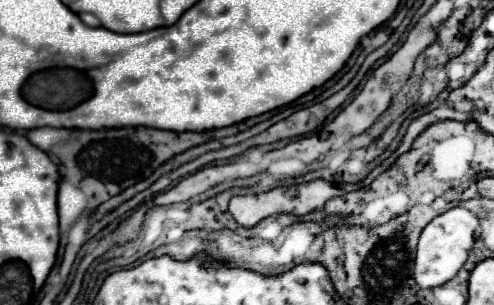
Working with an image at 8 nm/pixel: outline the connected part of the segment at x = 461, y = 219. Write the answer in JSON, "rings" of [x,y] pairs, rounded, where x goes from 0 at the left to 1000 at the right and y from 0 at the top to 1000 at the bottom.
{"rings":[[[911,682],[907,695],[883,708],[854,761],[846,793],[846,833],[838,866],[838,918],[850,944],[883,944],[907,918],[915,918],[935,866],[947,846],[947,826],[960,807],[960,761],[968,754],[964,708],[943,682]]]}

